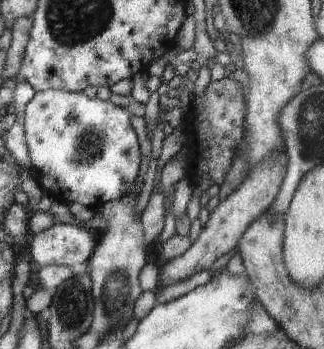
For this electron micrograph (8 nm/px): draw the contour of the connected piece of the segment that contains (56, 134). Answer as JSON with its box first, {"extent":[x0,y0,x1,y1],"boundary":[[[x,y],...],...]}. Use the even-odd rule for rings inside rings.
{"extent":[23,89,141,210],"boundary":[[[63,89],[36,91],[35,96],[23,110],[23,124],[27,150],[33,176],[46,191],[66,204],[79,202],[89,209],[99,210],[105,203],[111,203],[130,192],[141,166],[141,148],[135,129],[131,126],[130,113],[116,106],[110,100],[89,98],[83,92]]]}

